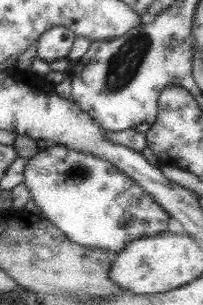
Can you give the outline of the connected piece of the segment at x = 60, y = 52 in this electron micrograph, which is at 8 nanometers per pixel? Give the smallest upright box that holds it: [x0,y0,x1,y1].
[37,27,75,63]

